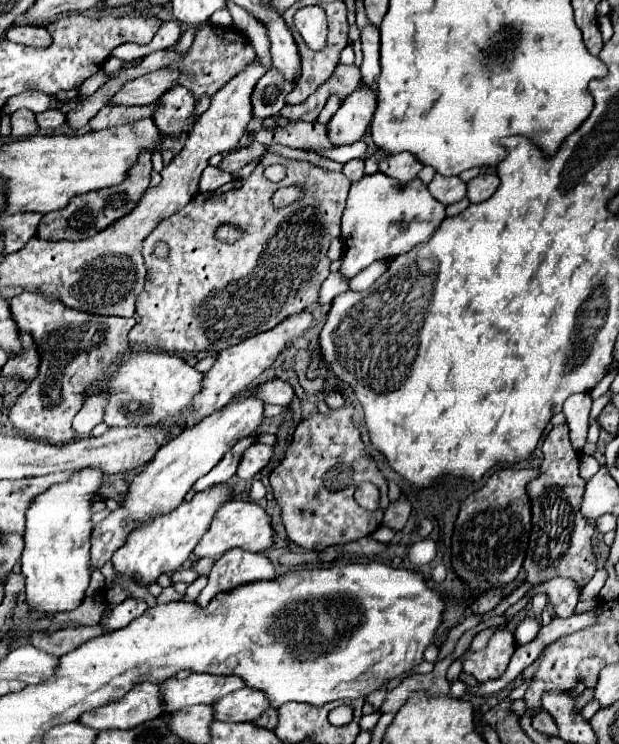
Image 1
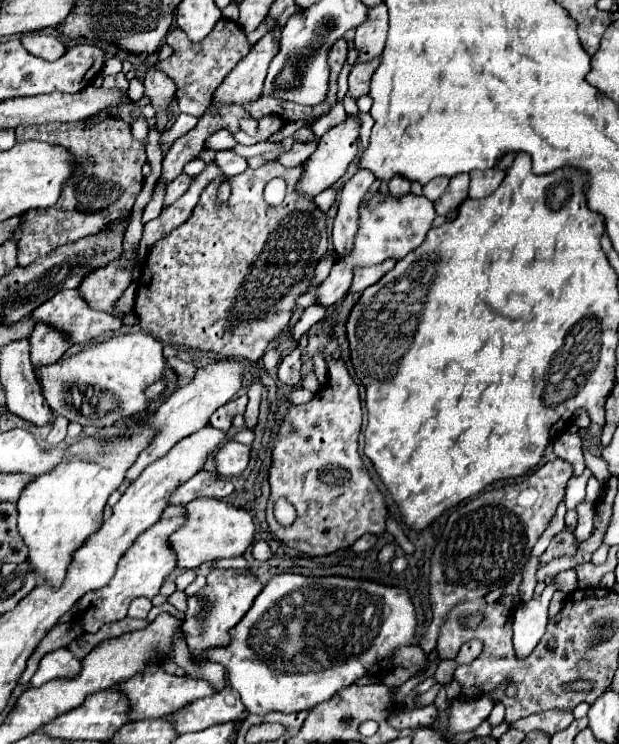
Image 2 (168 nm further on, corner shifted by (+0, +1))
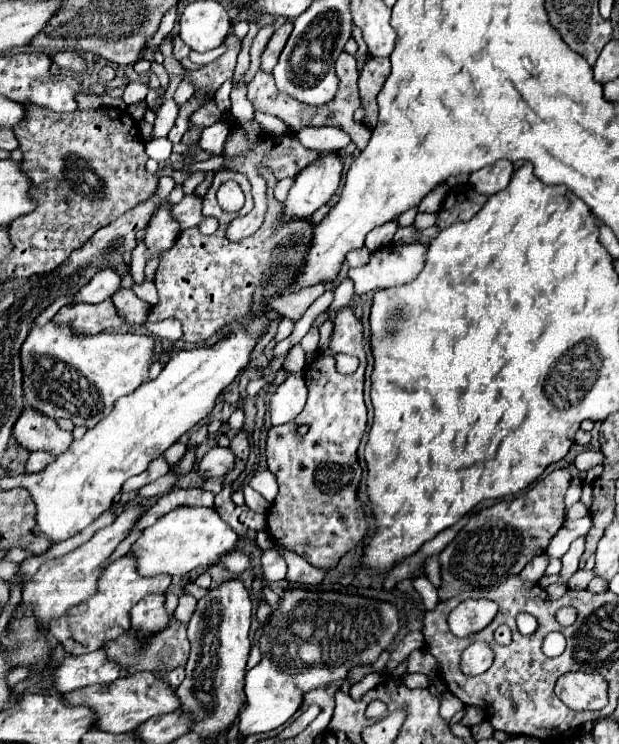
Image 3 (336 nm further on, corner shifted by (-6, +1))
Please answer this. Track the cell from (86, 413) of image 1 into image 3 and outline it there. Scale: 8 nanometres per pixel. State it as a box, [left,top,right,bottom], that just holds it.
[14,408,72,456]

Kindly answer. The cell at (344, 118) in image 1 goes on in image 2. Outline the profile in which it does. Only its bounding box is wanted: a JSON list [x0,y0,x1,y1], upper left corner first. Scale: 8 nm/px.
[298,116,360,198]

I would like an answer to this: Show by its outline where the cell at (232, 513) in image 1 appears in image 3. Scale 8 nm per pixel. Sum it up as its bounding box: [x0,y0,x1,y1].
[130,508,236,578]

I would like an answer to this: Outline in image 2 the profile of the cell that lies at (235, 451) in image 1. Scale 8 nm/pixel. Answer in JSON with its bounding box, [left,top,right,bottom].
[172,470,234,504]

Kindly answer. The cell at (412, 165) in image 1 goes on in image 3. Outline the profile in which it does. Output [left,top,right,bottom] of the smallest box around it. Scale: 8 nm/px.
[366,222,398,252]

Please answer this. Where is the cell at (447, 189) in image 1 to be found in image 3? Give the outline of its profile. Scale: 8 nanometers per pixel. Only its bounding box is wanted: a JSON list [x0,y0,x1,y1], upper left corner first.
[418,184,448,212]

